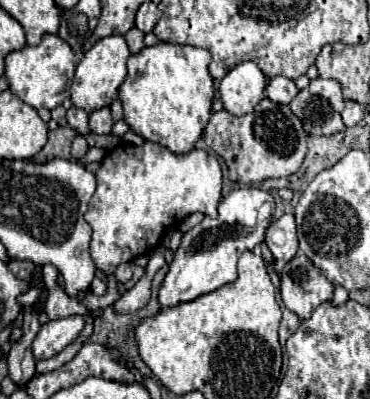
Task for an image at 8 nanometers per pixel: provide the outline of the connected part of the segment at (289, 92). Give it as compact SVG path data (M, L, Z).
M274 77L274 79L268 81L264 93L266 93L266 97L268 97L270 101L280 103L280 105L288 105L288 103L296 97L298 87L296 87L294 81L288 79L288 77Z

